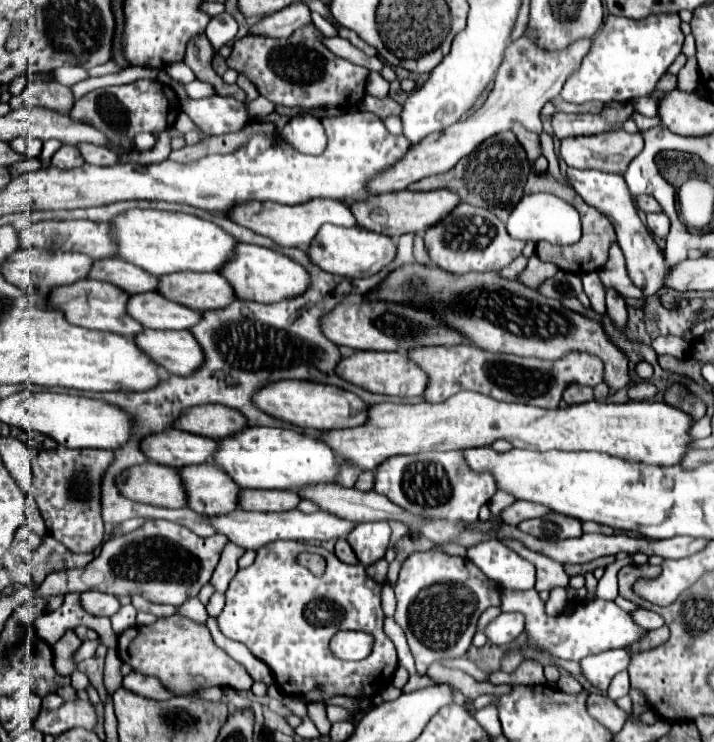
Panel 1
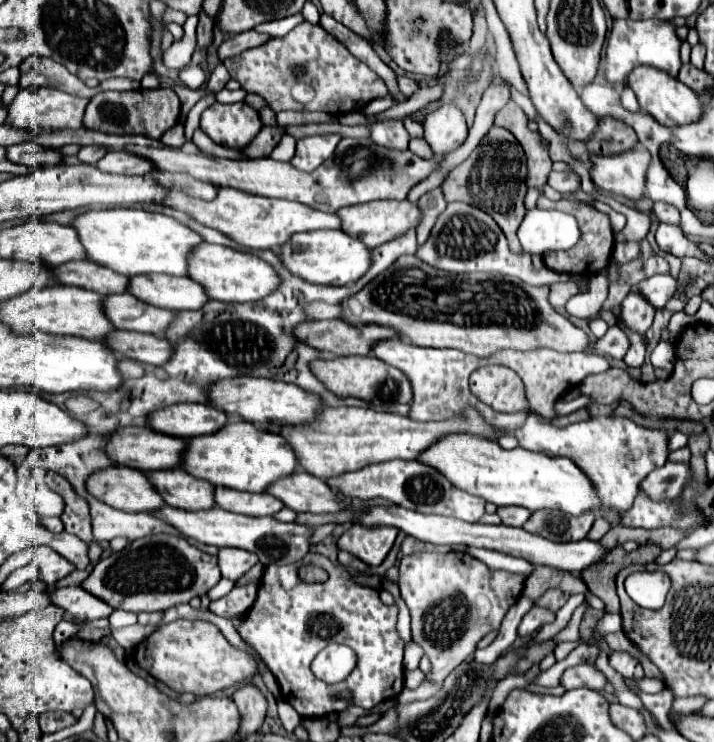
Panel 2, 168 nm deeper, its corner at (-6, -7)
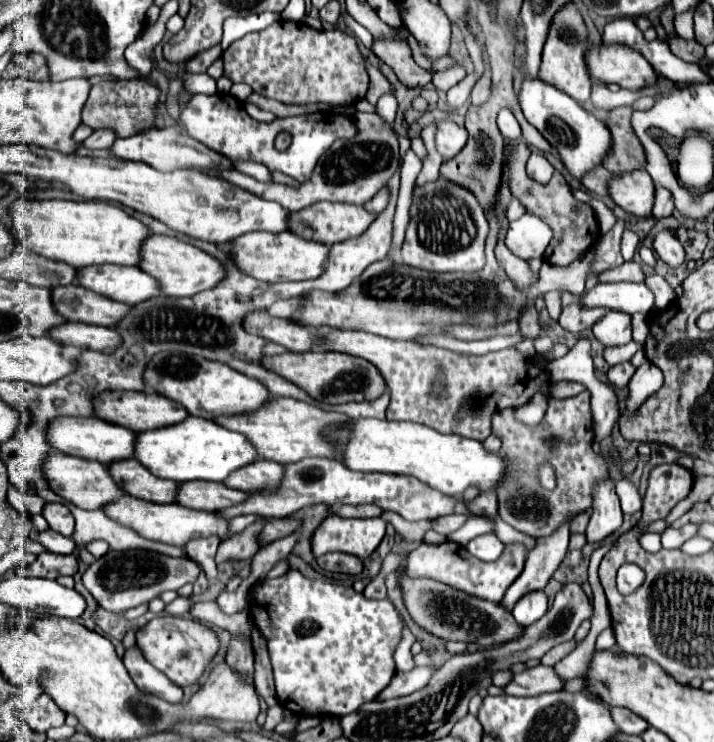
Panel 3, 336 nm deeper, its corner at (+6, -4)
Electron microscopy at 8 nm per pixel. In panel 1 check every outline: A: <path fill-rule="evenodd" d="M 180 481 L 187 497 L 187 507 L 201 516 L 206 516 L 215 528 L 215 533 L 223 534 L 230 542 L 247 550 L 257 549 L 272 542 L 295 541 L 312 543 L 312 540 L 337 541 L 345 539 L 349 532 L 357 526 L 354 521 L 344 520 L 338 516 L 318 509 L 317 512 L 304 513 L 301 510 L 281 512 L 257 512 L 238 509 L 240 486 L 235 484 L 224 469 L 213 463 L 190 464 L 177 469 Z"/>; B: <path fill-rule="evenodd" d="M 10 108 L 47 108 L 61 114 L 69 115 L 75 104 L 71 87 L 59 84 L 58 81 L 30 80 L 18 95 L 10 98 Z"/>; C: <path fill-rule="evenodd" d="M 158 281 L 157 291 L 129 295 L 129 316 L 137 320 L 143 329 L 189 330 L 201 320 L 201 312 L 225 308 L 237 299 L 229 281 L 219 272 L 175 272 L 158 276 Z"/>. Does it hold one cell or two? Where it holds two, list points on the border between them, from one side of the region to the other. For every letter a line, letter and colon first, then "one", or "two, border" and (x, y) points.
A: two, border (237, 509), (222, 514), (208, 518)
B: one
C: two, border (156, 291), (177, 303), (192, 307), (200, 312)

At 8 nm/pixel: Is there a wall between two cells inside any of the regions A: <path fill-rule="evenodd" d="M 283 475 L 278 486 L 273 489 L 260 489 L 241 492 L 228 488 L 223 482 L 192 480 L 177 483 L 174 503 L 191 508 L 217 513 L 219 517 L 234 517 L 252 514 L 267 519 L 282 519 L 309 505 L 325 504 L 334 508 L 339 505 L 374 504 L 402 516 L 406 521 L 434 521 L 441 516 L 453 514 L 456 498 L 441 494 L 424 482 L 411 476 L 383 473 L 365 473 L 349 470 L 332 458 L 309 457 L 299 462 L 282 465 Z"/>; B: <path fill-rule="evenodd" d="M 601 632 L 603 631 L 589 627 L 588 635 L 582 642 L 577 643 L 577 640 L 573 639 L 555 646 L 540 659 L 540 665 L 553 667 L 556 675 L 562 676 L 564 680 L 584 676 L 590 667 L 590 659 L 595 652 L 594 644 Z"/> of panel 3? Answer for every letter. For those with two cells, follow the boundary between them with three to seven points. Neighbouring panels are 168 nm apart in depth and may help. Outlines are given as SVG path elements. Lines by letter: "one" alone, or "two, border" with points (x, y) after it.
A: two, border (247, 493), (240, 502), (223, 507), (216, 512)
B: two, border (577, 643), (565, 655), (553, 667)

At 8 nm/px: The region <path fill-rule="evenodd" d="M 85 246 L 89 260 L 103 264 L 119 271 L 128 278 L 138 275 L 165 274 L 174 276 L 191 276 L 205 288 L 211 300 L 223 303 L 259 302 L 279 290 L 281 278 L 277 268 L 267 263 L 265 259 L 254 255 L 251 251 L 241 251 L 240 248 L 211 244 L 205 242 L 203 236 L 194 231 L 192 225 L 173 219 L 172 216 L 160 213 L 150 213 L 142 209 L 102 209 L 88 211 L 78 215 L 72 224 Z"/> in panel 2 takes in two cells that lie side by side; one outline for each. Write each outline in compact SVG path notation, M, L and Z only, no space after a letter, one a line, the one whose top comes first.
M102 209L102 211L88 211L78 215L72 224L85 246L89 260L103 264L106 267L119 271L128 278L138 275L165 274L174 276L190 275L190 260L195 249L205 242L203 236L194 231L192 225L173 219L172 216L160 213L150 213L142 209Z
M204 242L190 260L190 276L205 288L211 300L223 303L259 302L279 290L281 278L277 268L251 251Z

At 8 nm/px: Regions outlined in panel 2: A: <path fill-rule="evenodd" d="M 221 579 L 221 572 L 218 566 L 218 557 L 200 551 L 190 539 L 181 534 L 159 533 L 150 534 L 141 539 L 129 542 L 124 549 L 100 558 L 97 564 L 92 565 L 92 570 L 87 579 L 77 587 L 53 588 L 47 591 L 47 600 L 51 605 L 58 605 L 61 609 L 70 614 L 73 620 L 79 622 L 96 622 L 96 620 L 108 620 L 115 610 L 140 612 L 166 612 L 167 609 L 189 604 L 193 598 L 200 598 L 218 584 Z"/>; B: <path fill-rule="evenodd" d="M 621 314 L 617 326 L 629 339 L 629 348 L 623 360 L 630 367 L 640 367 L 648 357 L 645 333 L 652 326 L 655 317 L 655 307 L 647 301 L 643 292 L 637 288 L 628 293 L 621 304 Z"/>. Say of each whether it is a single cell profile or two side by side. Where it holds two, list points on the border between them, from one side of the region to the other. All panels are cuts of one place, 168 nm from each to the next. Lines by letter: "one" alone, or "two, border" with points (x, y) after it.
A: two, border (78, 586), (104, 600), (114, 610)
B: two, border (619, 321), (632, 329), (644, 335)

